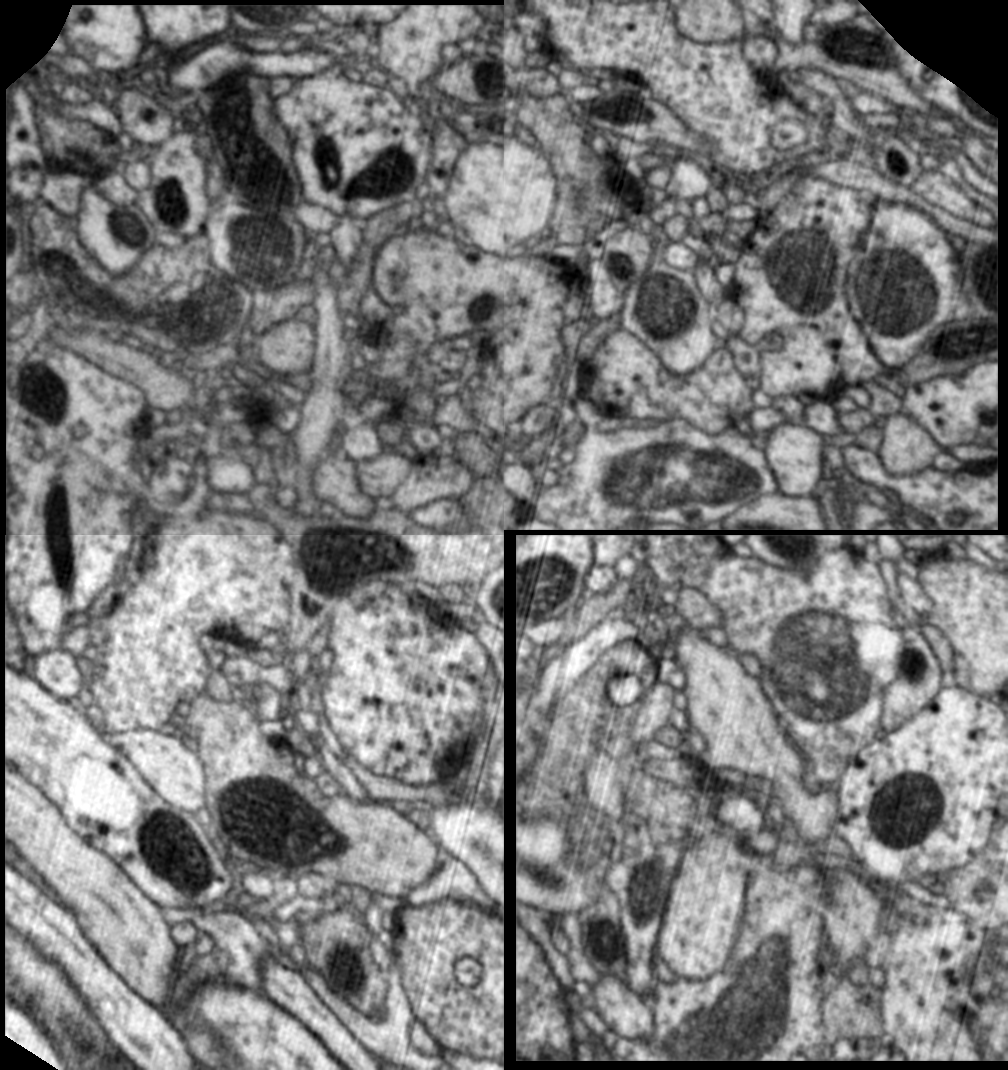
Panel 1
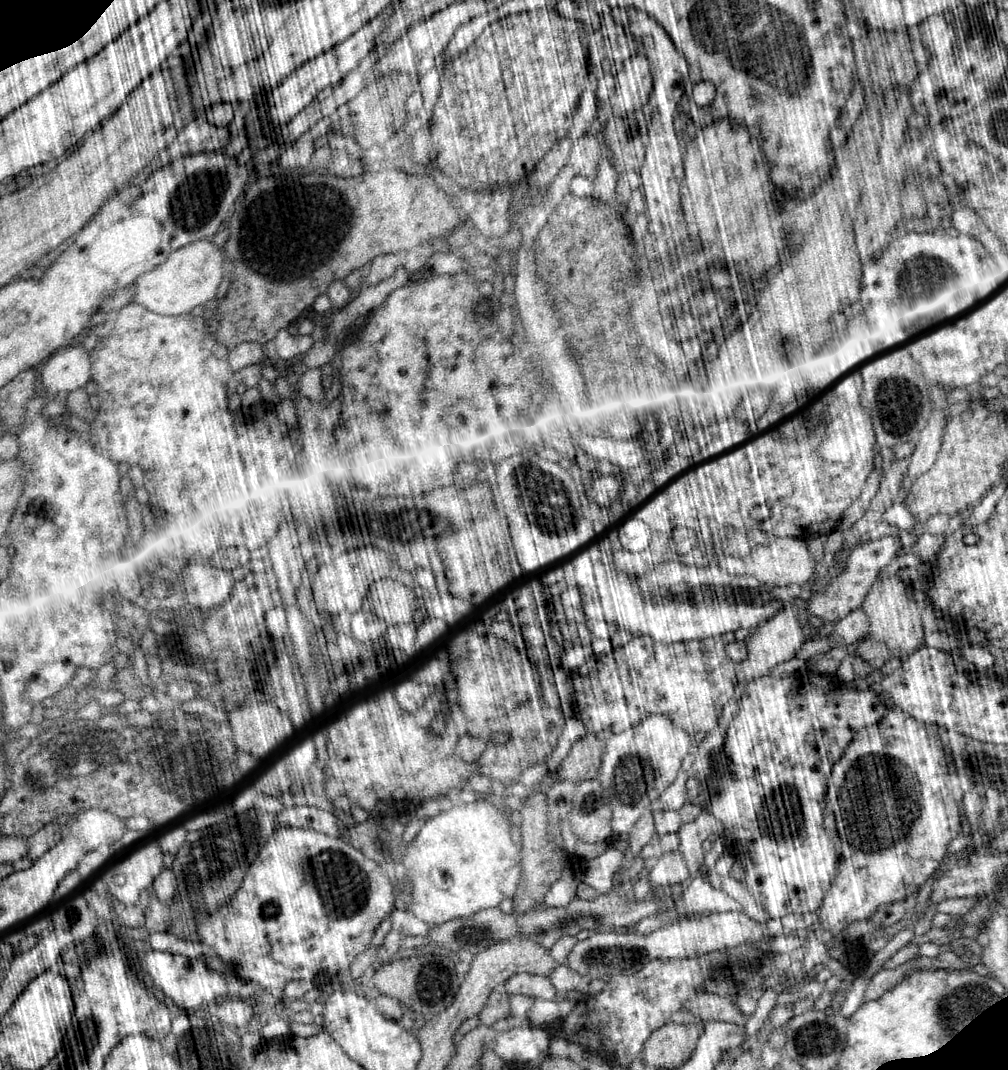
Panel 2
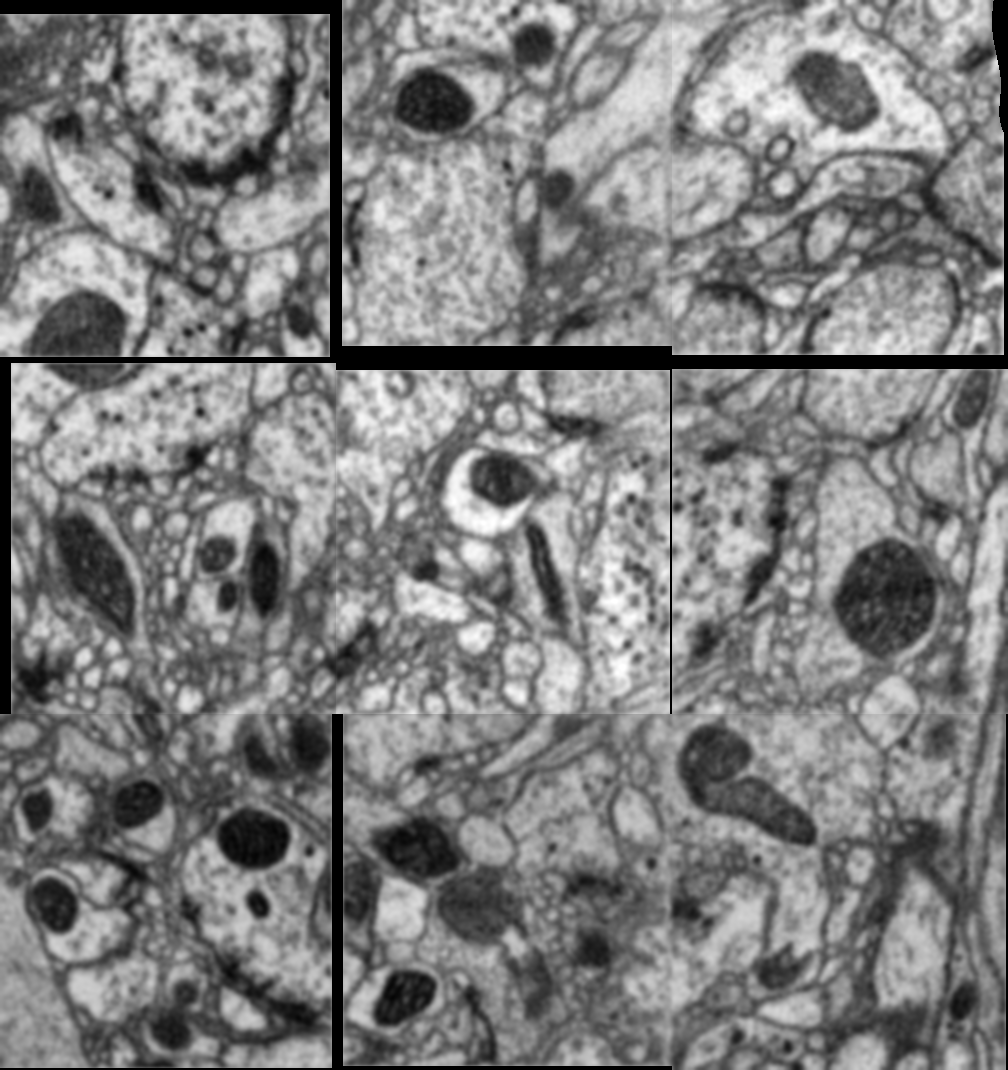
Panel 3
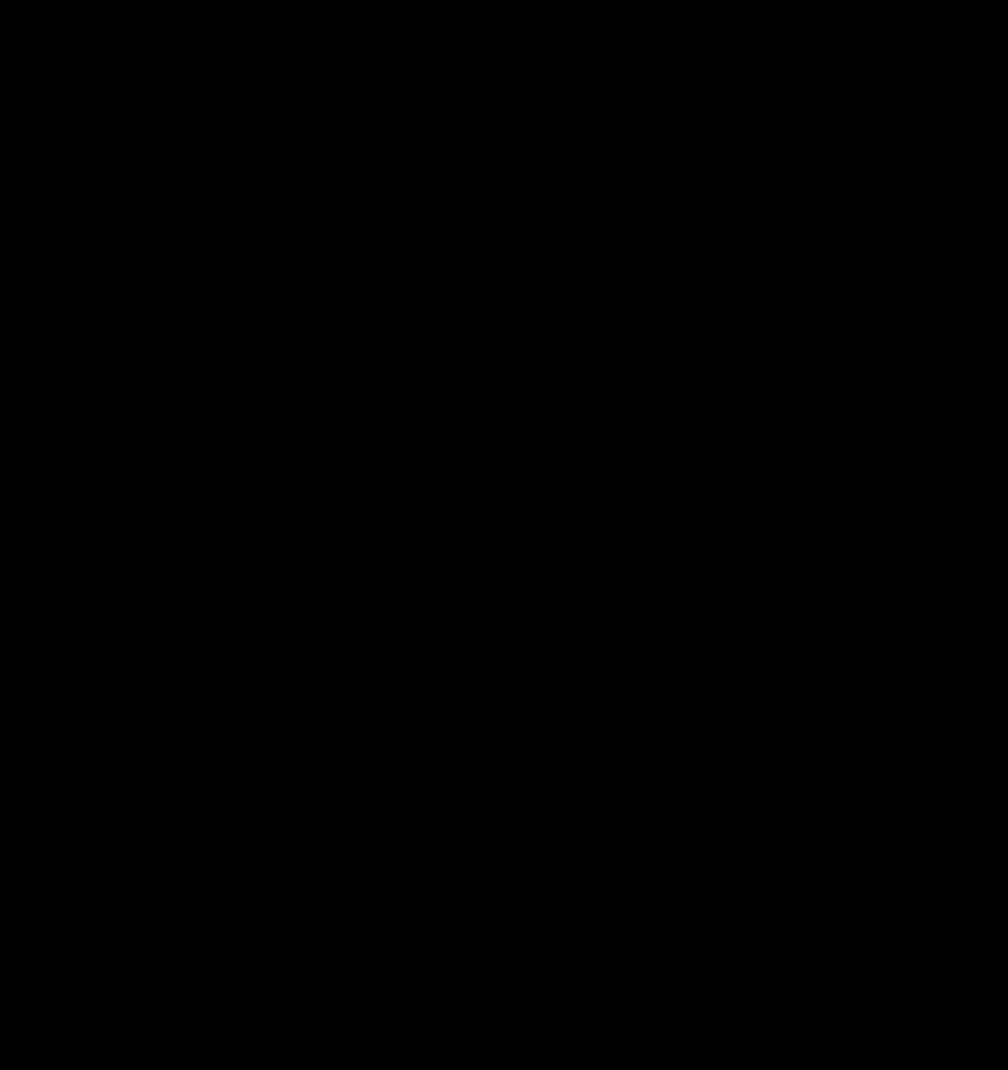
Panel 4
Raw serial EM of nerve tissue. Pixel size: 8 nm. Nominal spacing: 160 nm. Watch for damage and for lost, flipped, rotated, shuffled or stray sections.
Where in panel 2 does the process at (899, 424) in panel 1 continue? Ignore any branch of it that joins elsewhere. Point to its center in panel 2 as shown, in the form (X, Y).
(894, 617)

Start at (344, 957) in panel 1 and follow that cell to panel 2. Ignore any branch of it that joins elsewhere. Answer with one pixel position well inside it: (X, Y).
(377, 111)

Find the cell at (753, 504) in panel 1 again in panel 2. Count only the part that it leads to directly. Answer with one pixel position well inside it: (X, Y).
(788, 560)

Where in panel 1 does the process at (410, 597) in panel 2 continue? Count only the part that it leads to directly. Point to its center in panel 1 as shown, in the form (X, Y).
(378, 477)

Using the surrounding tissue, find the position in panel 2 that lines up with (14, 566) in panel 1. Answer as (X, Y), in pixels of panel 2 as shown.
(23, 469)

